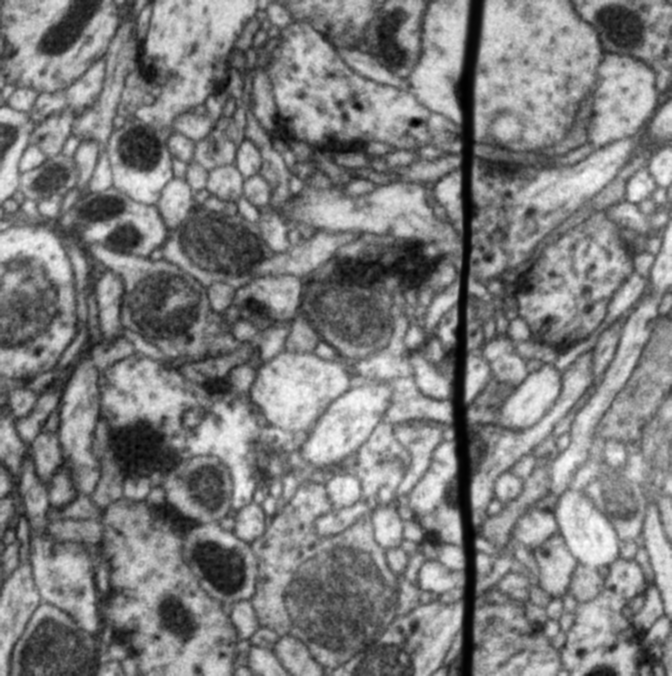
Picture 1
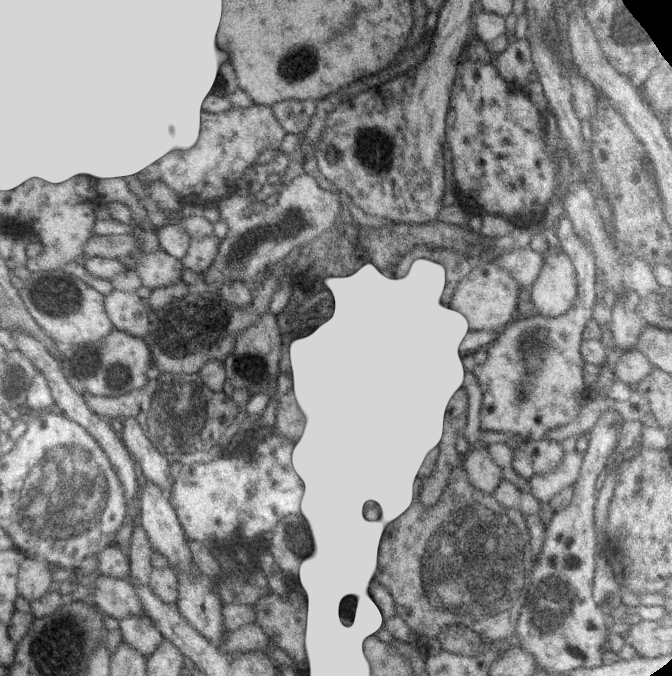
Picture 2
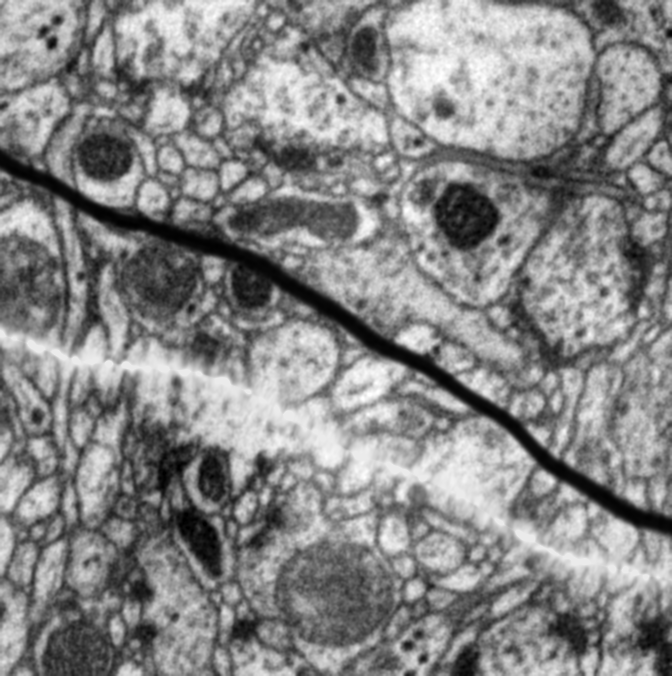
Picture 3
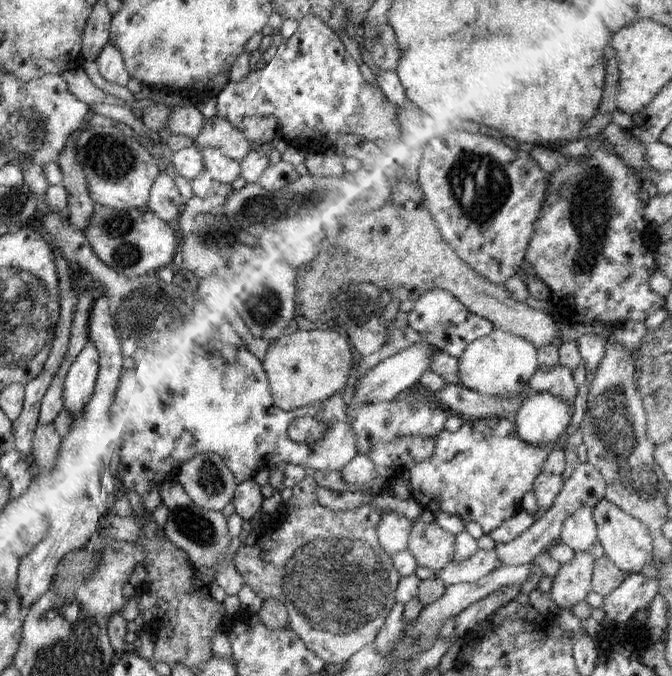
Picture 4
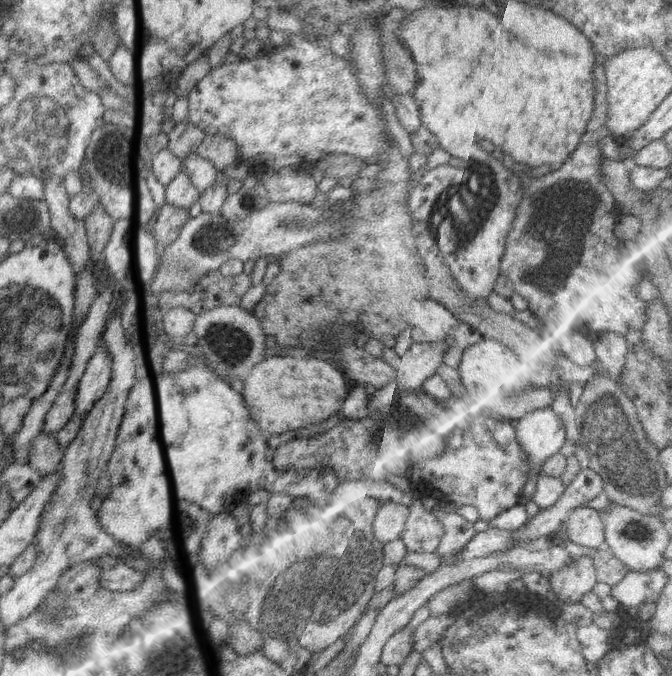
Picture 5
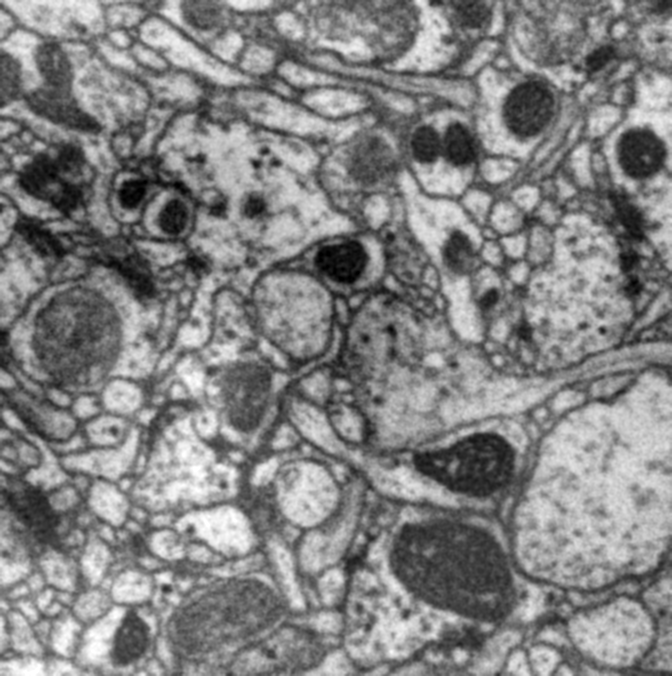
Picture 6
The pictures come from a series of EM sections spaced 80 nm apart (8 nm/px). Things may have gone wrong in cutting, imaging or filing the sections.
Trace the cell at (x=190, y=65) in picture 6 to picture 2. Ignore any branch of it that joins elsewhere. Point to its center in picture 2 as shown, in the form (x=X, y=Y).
(x=165, y=664)

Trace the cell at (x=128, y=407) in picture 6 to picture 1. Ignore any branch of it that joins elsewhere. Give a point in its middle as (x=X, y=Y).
(x=389, y=530)

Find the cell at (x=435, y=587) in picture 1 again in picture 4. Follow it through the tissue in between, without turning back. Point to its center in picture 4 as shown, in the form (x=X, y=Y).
(x=485, y=563)

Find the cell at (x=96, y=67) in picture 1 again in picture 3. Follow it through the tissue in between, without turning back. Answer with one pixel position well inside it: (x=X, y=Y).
(x=25, y=120)

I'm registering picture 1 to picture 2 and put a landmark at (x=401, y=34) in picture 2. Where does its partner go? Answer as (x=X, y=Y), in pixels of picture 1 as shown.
(x=554, y=138)

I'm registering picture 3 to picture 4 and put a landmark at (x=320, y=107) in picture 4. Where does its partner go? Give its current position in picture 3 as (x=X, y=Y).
(x=302, y=120)

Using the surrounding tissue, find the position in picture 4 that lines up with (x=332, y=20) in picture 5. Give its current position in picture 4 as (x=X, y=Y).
(x=337, y=5)

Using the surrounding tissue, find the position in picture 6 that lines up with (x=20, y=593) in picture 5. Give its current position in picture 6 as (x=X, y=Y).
(x=111, y=51)

